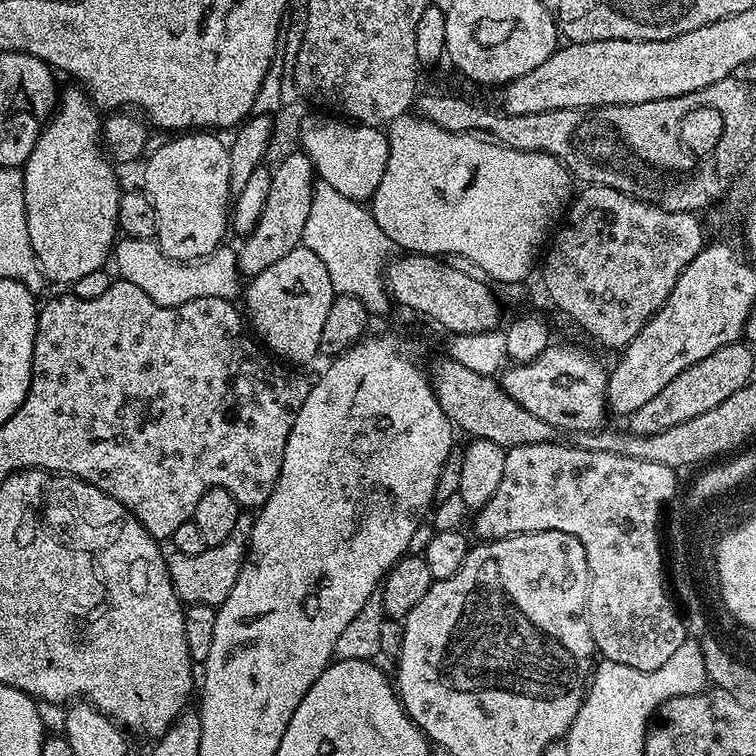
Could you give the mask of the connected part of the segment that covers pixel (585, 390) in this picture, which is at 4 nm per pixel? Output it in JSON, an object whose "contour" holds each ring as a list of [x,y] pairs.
{"contour":[[[553,343],[545,352],[525,364],[512,364],[503,369],[500,385],[530,414],[550,422],[561,433],[599,432],[605,427],[604,412],[608,407],[608,372],[590,353],[578,345],[567,348]]]}

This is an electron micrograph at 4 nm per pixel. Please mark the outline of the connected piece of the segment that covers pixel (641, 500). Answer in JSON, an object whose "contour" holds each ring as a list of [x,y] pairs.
{"contour":[[[542,442],[541,444],[527,444],[526,446],[514,446],[505,451],[505,470],[502,473],[502,482],[499,482],[493,497],[475,513],[476,532],[481,541],[501,540],[507,536],[515,536],[518,532],[541,532],[542,530],[562,530],[562,534],[574,534],[578,542],[586,550],[586,562],[588,563],[588,625],[592,640],[596,643],[596,652],[610,662],[618,662],[622,666],[634,666],[634,670],[658,670],[662,662],[667,662],[674,655],[674,650],[682,646],[686,639],[685,621],[681,613],[676,613],[677,605],[666,587],[666,556],[660,553],[660,534],[662,538],[662,518],[660,511],[667,500],[675,501],[677,469],[670,466],[662,466],[662,462],[646,462],[629,456],[619,456],[613,452],[595,452],[585,448],[577,448],[575,443],[560,444],[561,442]]]}

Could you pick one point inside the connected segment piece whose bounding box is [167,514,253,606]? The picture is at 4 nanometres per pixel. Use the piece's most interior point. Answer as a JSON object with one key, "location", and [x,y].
{"location":[207,578]}

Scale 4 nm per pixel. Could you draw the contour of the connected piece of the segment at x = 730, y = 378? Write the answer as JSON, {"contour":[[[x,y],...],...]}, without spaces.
{"contour":[[[744,342],[727,344],[722,350],[714,350],[710,358],[702,358],[702,362],[678,374],[678,378],[674,378],[670,386],[666,386],[666,390],[658,394],[658,398],[650,398],[646,406],[632,413],[631,431],[637,432],[639,436],[658,434],[662,430],[670,430],[670,426],[678,426],[678,422],[686,422],[690,418],[698,418],[698,414],[706,414],[706,410],[714,410],[714,406],[730,398],[734,390],[753,379],[751,351],[753,349]]]}

